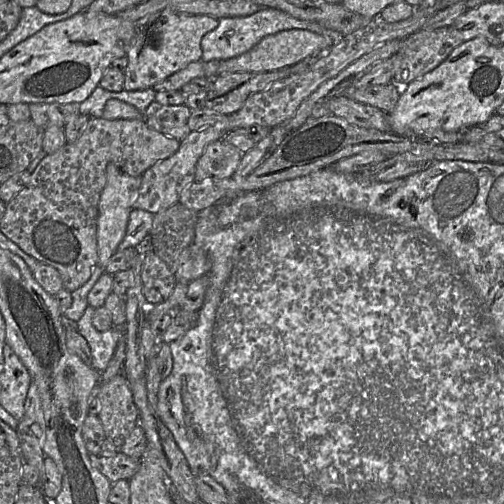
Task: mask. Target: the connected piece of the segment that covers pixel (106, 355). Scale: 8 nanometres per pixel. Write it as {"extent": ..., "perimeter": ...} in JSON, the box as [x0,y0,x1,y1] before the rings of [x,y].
{"extent":[76,306,124,373],"perimeter":[[[88,306],[83,316],[76,322],[76,329],[89,344],[90,366],[101,373],[114,357],[118,343],[124,335],[124,328],[113,326],[104,332],[98,331],[92,324],[95,310],[96,308]]]}

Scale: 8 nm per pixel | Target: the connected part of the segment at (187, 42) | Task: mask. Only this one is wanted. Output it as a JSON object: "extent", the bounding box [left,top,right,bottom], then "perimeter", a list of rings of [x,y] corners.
{"extent":[124,12,219,90],"perimeter":[[[170,12],[162,13],[146,26],[137,26],[138,30],[136,36],[126,53],[128,66],[124,72],[124,90],[153,88],[155,84],[185,68],[190,63],[200,61],[202,57],[201,40],[205,34],[218,26],[219,20],[219,18],[211,15],[192,15],[180,12]]]}

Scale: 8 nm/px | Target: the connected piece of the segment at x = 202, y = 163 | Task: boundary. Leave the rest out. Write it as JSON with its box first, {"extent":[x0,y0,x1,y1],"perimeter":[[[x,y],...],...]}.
{"extent":[195,139,244,181],"perimeter":[[[223,139],[211,142],[196,164],[195,181],[221,180],[234,175],[244,152]]]}

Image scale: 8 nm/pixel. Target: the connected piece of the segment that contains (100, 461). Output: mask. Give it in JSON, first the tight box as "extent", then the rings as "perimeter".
{"extent":[90,452,139,483],"perimeter":[[[121,452],[107,457],[90,454],[92,465],[112,483],[129,480],[139,470],[139,458],[127,456]]]}

